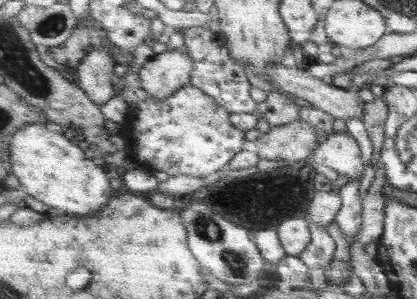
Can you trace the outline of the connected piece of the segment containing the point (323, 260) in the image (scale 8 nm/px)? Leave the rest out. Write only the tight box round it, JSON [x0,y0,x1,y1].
[300,212,337,272]

